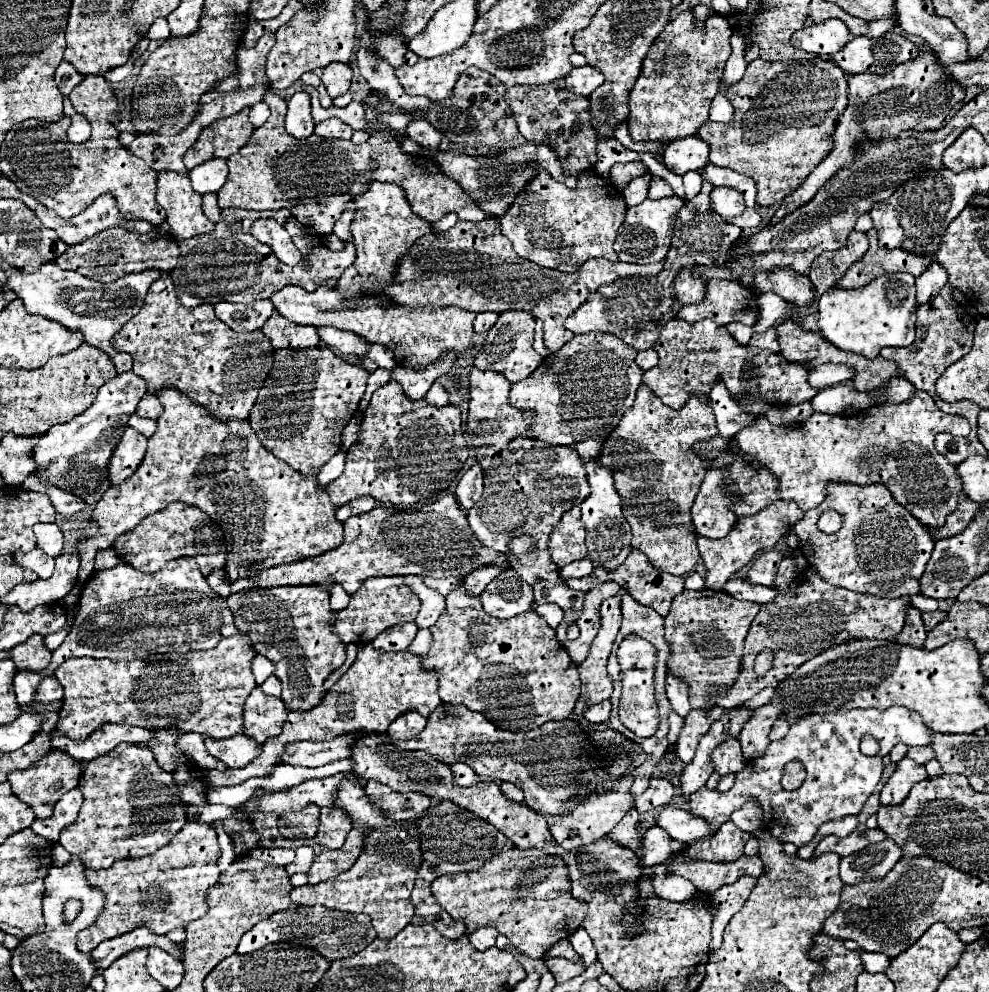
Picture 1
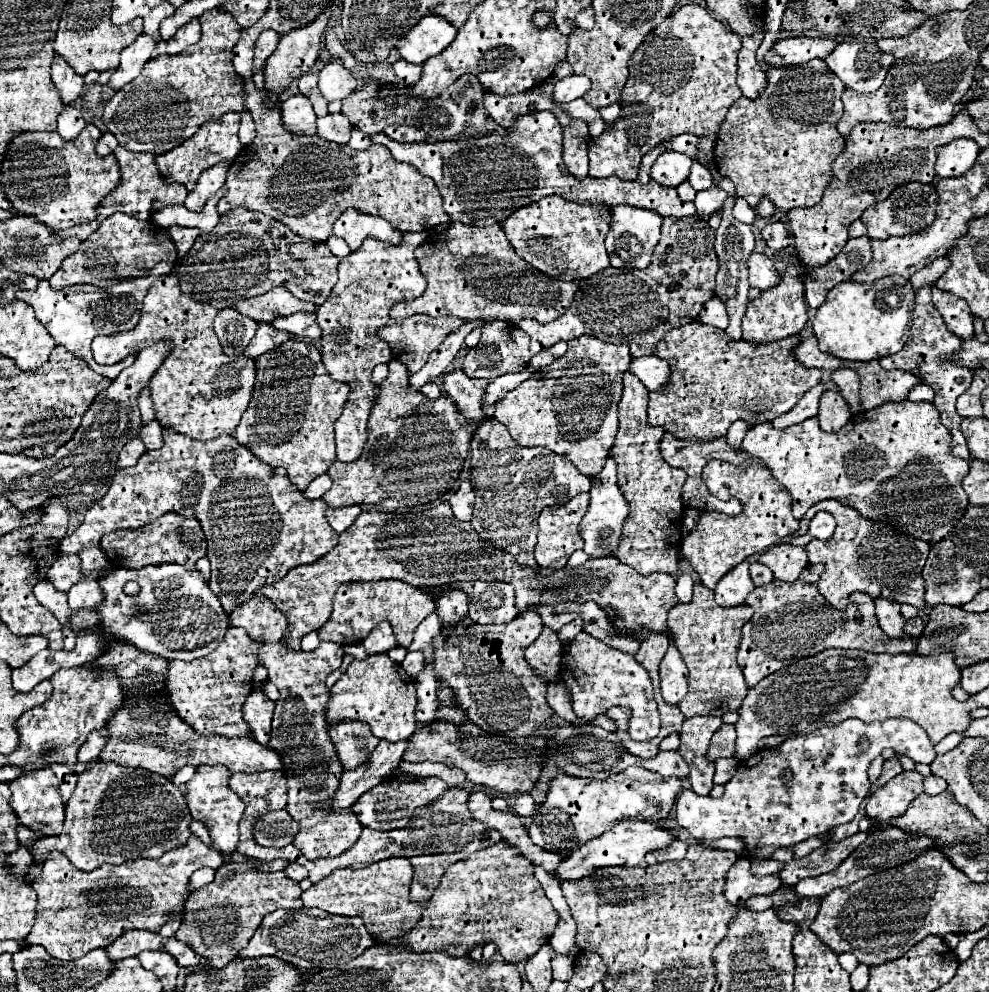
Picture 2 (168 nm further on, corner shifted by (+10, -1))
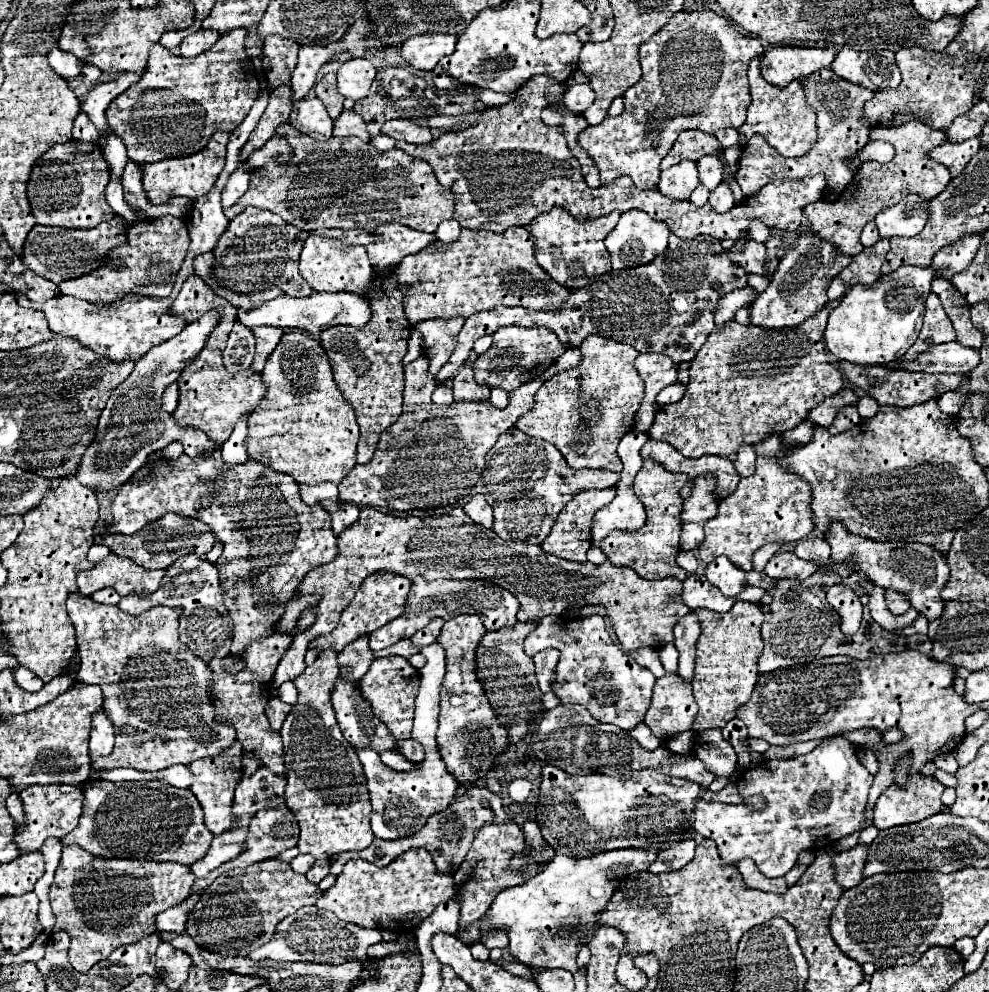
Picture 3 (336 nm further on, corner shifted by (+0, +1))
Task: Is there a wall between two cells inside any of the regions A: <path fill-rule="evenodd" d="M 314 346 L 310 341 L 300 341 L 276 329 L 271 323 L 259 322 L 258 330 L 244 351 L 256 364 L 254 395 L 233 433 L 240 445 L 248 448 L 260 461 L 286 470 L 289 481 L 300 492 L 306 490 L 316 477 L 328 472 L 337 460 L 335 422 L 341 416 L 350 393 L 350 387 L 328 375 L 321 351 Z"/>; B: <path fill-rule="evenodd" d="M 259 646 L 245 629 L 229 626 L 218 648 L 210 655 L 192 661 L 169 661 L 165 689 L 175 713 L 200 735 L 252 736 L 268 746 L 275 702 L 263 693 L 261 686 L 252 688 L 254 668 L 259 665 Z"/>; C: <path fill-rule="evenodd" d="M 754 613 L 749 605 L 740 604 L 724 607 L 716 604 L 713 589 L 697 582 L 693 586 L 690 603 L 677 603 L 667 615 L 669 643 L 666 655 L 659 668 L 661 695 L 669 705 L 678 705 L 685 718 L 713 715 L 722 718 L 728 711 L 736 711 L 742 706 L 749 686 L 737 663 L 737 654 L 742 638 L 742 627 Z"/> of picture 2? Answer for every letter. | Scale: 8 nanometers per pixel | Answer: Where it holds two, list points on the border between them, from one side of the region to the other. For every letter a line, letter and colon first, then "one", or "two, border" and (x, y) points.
A: two, border (291, 338), (282, 344), (266, 350), (254, 359)
B: two, border (253, 689), (247, 695), (242, 705), (242, 716), (250, 727), (251, 735)
C: two, border (669, 638), (673, 641), (681, 655), (688, 673), (687, 691), (678, 704)

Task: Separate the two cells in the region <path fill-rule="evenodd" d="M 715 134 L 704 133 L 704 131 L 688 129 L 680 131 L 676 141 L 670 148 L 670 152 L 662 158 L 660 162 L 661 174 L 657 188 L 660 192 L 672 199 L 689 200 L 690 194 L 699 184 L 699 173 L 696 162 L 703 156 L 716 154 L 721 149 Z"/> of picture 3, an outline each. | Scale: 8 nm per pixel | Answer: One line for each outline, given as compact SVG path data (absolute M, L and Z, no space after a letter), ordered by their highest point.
M695 129L680 131L670 152L660 162L661 171L669 169L684 159L698 162L701 157L714 155L721 148L722 145L716 139L715 134Z
M684 159L661 171L657 188L672 199L689 200L690 194L698 184L699 173L696 162Z

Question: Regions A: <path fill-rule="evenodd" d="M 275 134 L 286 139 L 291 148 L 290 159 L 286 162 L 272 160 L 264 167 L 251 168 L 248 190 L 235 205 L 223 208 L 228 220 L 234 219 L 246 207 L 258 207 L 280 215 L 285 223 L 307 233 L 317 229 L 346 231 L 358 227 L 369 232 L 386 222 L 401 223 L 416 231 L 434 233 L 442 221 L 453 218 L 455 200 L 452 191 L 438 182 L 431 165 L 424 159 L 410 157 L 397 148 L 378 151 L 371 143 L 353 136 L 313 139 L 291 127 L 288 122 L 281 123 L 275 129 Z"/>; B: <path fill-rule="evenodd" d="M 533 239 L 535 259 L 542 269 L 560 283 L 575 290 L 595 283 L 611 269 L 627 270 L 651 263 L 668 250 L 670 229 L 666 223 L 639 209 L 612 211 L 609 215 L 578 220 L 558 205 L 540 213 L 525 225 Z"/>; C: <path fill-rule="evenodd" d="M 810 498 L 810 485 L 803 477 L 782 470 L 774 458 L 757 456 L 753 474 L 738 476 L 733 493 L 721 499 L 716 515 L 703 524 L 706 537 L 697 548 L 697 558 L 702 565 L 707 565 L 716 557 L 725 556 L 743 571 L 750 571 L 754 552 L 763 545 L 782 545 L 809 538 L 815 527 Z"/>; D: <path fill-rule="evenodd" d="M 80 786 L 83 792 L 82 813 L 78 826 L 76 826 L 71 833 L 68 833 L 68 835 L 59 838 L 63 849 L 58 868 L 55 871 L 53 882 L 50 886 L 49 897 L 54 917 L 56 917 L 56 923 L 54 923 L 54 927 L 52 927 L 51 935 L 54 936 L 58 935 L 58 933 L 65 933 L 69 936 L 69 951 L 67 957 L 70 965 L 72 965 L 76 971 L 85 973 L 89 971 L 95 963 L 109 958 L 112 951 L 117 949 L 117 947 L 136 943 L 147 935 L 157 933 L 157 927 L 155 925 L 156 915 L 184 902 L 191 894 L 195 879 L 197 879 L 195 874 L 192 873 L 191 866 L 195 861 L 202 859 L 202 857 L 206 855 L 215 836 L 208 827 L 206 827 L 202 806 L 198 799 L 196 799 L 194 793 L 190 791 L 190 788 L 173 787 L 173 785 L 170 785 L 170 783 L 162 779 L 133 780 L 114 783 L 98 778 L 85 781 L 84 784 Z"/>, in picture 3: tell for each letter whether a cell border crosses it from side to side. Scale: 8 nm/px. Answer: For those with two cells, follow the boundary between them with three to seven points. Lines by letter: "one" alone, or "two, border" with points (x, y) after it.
A: one
B: two, border (621, 212), (617, 222), (605, 236), (604, 240), (604, 244), (611, 257), (612, 267)
C: one
D: two, border (63, 847), (77, 845), (100, 857), (175, 861), (190, 866)

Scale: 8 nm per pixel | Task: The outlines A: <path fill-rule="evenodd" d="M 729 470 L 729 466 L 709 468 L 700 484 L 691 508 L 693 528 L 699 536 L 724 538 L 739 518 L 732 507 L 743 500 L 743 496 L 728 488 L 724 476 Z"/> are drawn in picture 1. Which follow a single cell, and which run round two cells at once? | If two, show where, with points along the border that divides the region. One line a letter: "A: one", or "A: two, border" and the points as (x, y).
A: one

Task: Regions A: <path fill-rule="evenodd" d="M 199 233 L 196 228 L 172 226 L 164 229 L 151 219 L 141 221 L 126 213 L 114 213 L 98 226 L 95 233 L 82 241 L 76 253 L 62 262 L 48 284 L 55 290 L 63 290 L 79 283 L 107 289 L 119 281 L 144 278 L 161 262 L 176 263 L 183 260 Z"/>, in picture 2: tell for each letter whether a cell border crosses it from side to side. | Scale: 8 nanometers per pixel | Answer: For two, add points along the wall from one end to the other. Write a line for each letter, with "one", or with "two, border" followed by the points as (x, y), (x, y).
A: two, border (167, 229), (173, 245), (179, 260)

